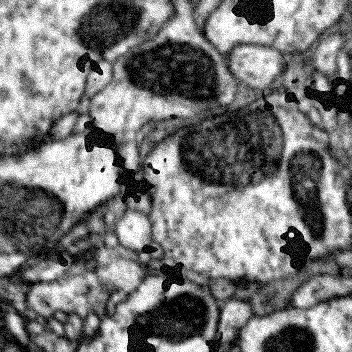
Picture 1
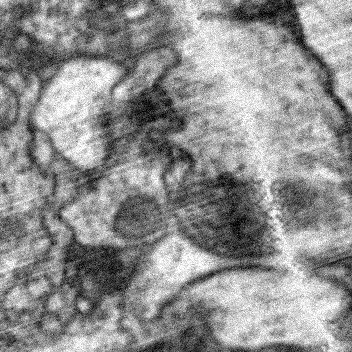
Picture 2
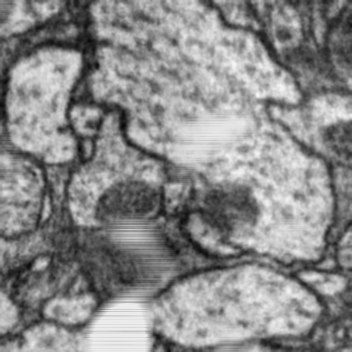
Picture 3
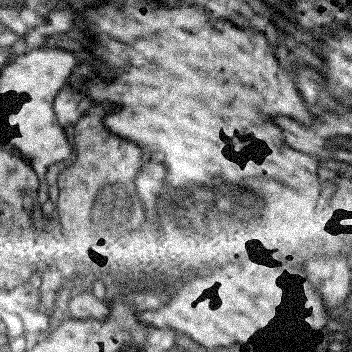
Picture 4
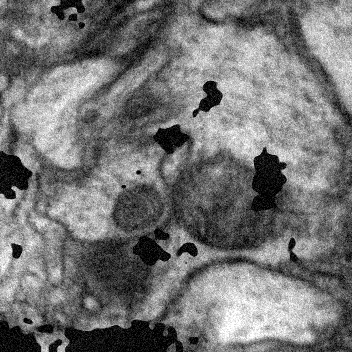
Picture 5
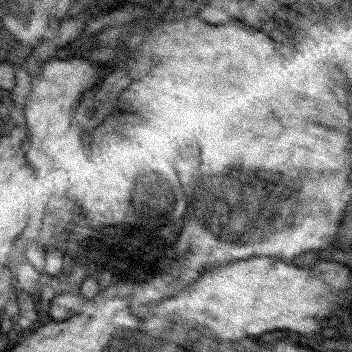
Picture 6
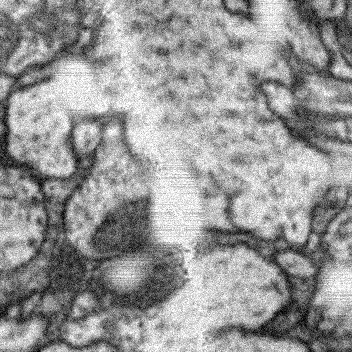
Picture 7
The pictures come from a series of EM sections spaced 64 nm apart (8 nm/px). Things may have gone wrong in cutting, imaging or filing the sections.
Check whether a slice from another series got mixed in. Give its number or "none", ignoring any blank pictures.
1

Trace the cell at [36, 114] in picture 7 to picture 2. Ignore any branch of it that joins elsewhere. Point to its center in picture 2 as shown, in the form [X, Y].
[75, 109]

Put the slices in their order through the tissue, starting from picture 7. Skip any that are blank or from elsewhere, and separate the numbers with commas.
7, 3, 4, 6, 5, 2

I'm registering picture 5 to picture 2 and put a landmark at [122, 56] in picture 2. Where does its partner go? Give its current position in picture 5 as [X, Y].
[129, 49]

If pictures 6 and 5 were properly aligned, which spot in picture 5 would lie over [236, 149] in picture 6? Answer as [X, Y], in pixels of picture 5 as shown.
[227, 138]

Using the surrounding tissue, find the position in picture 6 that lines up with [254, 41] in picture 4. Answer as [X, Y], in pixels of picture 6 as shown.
[258, 45]

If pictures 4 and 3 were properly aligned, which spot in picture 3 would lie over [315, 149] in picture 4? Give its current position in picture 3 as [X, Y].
[329, 148]

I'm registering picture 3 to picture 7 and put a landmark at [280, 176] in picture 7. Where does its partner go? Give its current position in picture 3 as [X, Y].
[281, 194]

